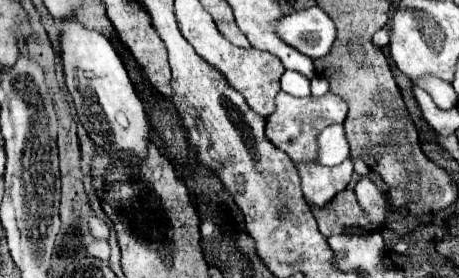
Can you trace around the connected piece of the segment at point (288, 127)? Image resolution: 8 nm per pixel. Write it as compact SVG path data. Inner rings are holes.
M279 91L275 97L275 111L267 117L267 139L271 139L273 145L277 145L281 151L285 151L295 163L299 161L315 161L315 137L319 135L321 129L333 123L343 123L347 117L347 103L333 95L327 93L323 97L293 97L285 91Z

